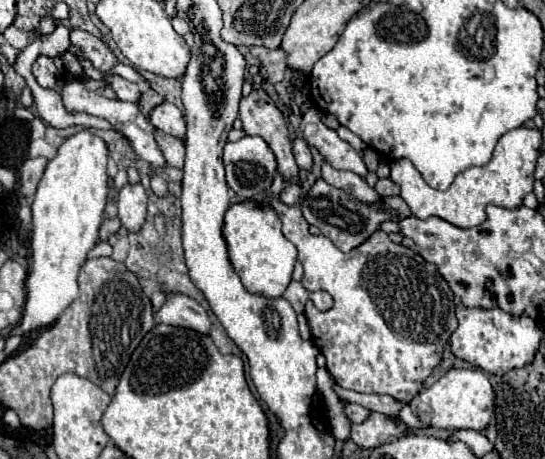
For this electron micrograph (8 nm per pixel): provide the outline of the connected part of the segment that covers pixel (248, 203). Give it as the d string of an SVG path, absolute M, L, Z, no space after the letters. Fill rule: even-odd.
M242 200L232 204L224 218L224 238L228 242L230 262L248 292L264 294L268 298L284 294L292 280L296 246L284 238L280 218L272 206L266 206L260 200Z

